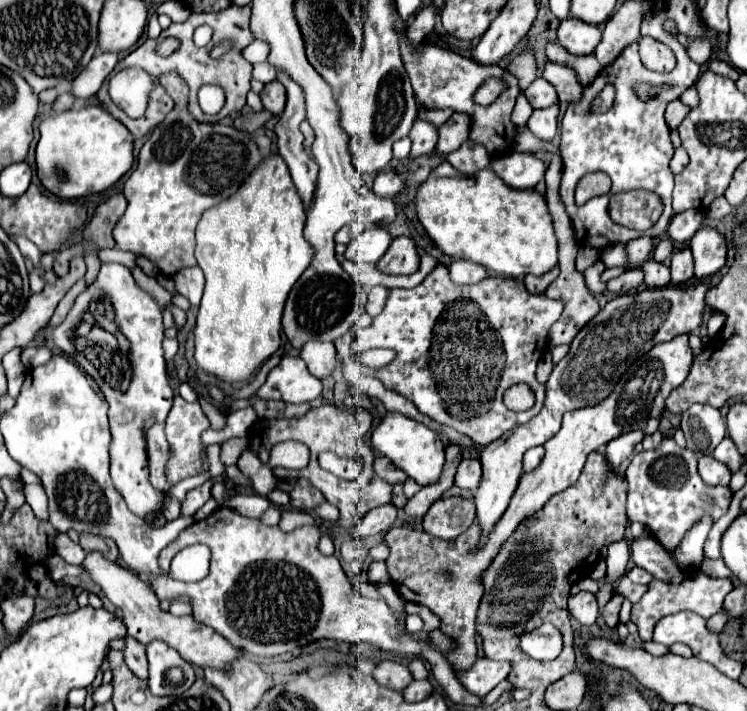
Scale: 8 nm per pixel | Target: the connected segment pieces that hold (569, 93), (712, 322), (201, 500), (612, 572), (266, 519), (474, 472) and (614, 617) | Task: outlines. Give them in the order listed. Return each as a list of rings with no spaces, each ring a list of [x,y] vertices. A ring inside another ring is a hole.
[[[546,63],[544,79],[556,87],[560,103],[572,103],[582,97],[582,85],[578,85],[576,77],[568,67],[560,67],[556,63]]]
[[[715,312],[707,323],[707,334],[710,338],[716,337],[720,333],[720,329],[726,322],[726,315],[723,312]]]
[[[208,479],[202,487],[192,489],[192,491],[186,493],[186,499],[182,501],[182,515],[184,517],[192,517],[212,497],[210,487],[212,487],[212,479]]]
[[[622,537],[620,541],[608,545],[608,553],[606,553],[606,565],[608,565],[608,571],[606,571],[606,583],[614,583],[618,581],[624,573],[626,573],[626,565],[628,565],[628,559],[630,559],[630,545],[628,545],[628,539]]]
[[[270,505],[260,517],[260,523],[264,523],[264,525],[278,525],[278,521],[280,521],[280,509],[274,505]]]
[[[462,459],[462,463],[458,465],[456,477],[454,477],[454,485],[460,489],[470,489],[474,491],[476,485],[480,483],[480,461],[478,459]]]
[[[616,593],[616,595],[608,601],[608,605],[602,609],[602,617],[604,617],[604,621],[606,621],[608,627],[616,627],[616,625],[618,625],[618,613],[620,613],[622,601],[624,601],[624,597]]]

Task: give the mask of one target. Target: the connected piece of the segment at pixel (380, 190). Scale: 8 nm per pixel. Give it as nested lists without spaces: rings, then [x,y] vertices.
[[[395,170],[378,173],[374,179],[374,185],[372,185],[372,191],[386,199],[394,199],[396,195],[400,195],[404,191],[404,188],[405,183]]]

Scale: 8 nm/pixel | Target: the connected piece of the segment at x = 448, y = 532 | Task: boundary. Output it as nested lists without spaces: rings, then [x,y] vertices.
[[[448,497],[432,503],[424,515],[424,531],[440,539],[456,539],[474,521],[476,507],[470,499]]]

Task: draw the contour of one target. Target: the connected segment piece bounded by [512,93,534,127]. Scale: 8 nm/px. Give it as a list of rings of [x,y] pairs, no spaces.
[[[520,93],[518,95],[518,99],[516,99],[516,107],[514,107],[514,113],[512,113],[512,121],[520,127],[520,125],[526,125],[528,123],[528,119],[530,119],[530,115],[532,115],[532,105],[528,103],[528,99]]]

